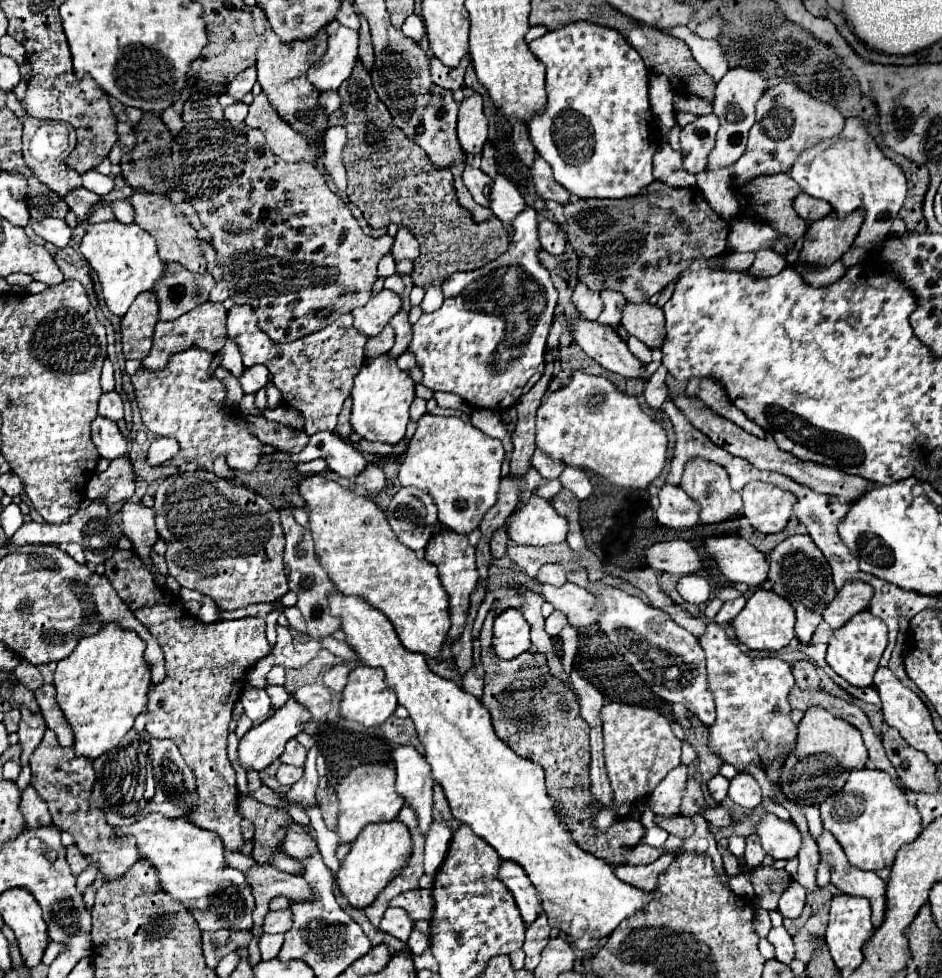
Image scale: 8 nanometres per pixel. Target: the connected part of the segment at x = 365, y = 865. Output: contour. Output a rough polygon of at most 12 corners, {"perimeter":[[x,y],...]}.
{"perimeter":[[394,819],[364,827],[336,873],[354,909],[370,907],[410,853]]}

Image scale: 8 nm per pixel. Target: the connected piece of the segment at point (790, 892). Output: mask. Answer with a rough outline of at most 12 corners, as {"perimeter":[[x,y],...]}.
{"perimeter":[[792,883],[780,897],[784,919],[800,917],[806,889]]}

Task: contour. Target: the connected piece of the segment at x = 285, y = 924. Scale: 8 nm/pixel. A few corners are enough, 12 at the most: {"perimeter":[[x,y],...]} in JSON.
{"perimeter":[[270,911],[264,933],[284,933],[292,927],[290,911]]}

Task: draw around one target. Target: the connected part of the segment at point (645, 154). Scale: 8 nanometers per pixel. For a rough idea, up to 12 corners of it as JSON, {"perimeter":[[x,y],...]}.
{"perimeter":[[610,27],[534,39],[528,133],[578,199],[654,181],[648,69]]}

